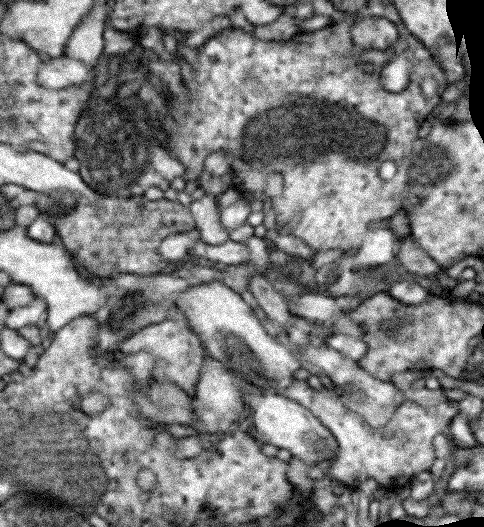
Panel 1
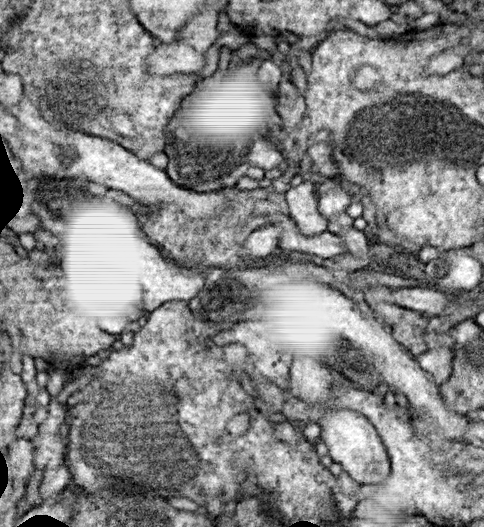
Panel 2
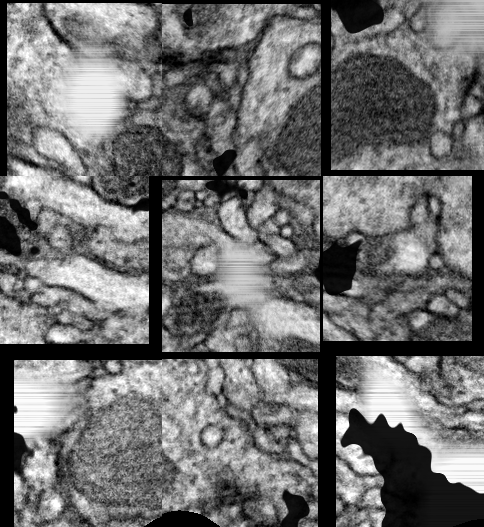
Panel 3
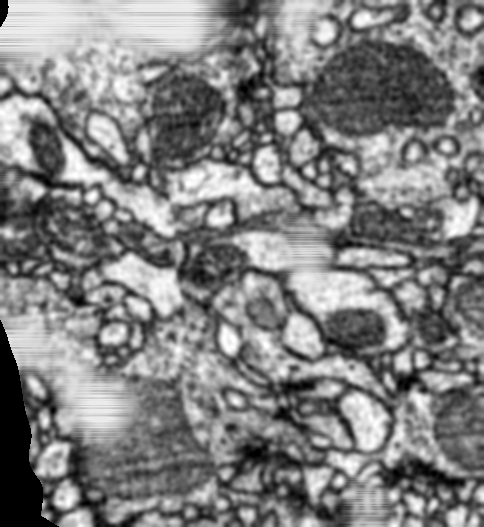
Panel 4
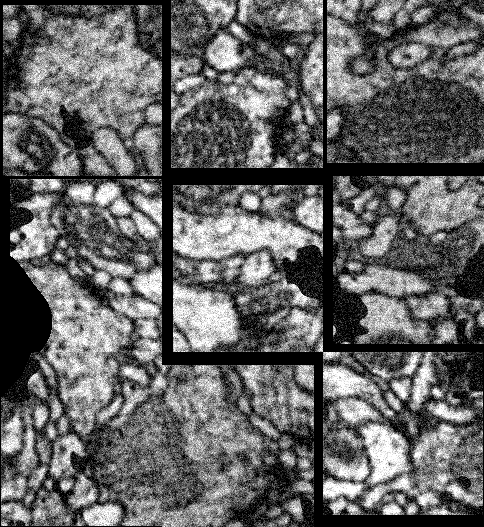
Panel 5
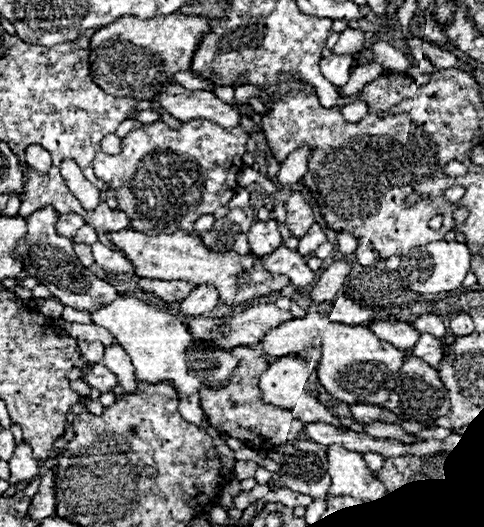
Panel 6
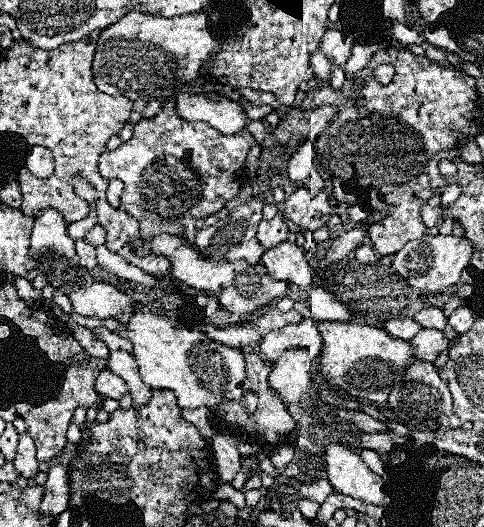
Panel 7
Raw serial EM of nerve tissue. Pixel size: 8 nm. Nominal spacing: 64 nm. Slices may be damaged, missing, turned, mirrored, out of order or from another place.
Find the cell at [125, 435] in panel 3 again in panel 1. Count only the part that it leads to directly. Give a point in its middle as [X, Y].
[39, 440]

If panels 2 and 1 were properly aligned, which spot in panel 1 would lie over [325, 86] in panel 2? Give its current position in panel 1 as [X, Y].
[216, 86]

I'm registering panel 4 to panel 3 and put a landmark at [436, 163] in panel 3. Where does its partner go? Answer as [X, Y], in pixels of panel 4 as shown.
[456, 144]

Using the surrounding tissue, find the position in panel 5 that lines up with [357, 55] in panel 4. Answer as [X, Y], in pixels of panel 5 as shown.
[401, 90]

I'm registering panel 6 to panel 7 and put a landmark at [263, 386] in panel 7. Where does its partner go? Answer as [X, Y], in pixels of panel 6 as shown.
[259, 383]

